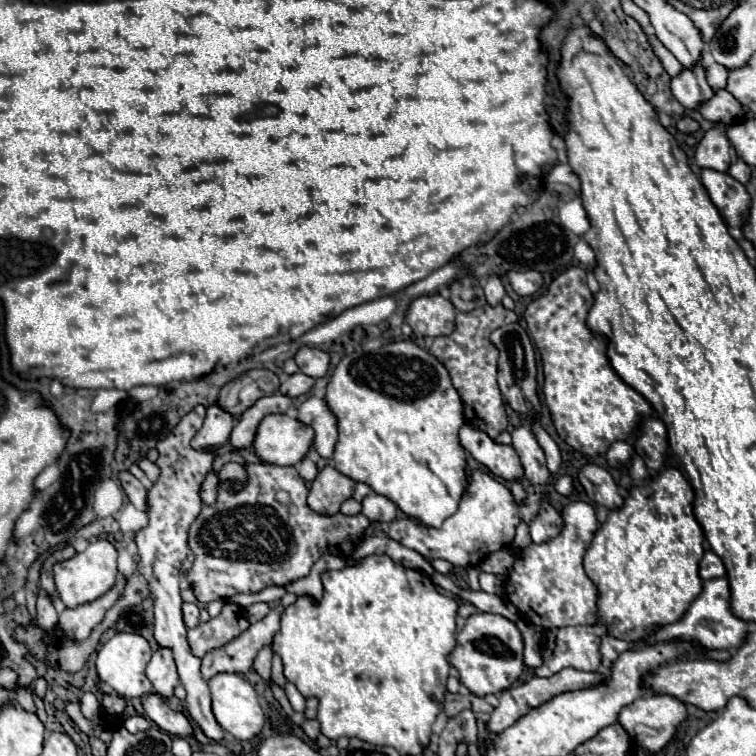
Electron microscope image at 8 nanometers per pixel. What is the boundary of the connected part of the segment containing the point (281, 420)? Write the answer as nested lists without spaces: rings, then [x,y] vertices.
[[[267,415],[257,429],[255,453],[265,463],[295,465],[313,445],[315,431],[289,415]]]

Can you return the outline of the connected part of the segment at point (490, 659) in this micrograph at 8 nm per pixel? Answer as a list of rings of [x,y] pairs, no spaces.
[[[475,613],[457,633],[457,647],[451,653],[451,665],[457,667],[461,683],[483,697],[509,689],[523,673],[523,637],[515,623],[497,613]]]

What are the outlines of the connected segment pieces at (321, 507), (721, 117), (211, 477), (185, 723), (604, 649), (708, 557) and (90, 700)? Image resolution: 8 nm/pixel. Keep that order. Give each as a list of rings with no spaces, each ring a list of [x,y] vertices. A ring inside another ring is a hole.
[[[327,465],[323,471],[319,471],[317,479],[313,481],[307,503],[315,513],[335,515],[339,513],[341,503],[351,499],[353,489],[355,489],[355,481],[339,473],[335,467]]]
[[[725,89],[717,91],[711,101],[705,101],[699,107],[699,113],[707,121],[723,123],[723,125],[731,125],[731,123],[741,121],[745,117],[745,111],[743,111],[741,103],[729,91],[725,91]]]
[[[209,473],[201,485],[201,501],[205,505],[213,505],[217,501],[217,475]]]
[[[149,693],[147,697],[143,697],[141,703],[143,703],[145,713],[149,715],[149,719],[155,725],[159,725],[161,729],[165,729],[167,733],[183,737],[183,739],[193,735],[193,725],[189,721],[189,717],[181,711],[173,711],[159,695]]]
[[[605,635],[605,637],[601,639],[601,653],[603,653],[603,663],[601,663],[601,665],[603,665],[603,669],[607,669],[607,667],[615,661],[615,657],[617,657],[619,653],[631,649],[631,645],[633,645],[633,643],[625,643],[625,641],[621,641],[621,639],[615,639],[615,637]]]
[[[707,551],[699,563],[699,575],[701,579],[715,579],[715,577],[723,577],[725,575],[725,565],[723,561],[713,553]]]
[[[85,693],[83,697],[81,697],[81,713],[83,713],[83,717],[85,719],[95,719],[97,715],[99,715],[99,701],[95,699],[95,695],[93,693]]]

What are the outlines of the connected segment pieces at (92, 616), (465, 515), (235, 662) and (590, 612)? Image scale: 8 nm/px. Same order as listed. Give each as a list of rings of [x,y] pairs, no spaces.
[[[119,577],[119,583],[113,589],[109,589],[103,597],[99,597],[91,603],[79,605],[75,609],[65,609],[57,621],[57,627],[61,629],[61,633],[75,641],[87,639],[91,635],[91,631],[95,629],[95,625],[99,625],[103,621],[105,611],[111,605],[115,605],[115,601],[121,597],[123,585],[125,585],[125,579]]]
[[[473,471],[471,483],[461,499],[459,511],[451,515],[441,529],[429,529],[413,519],[397,519],[387,525],[373,523],[375,529],[385,531],[391,539],[399,541],[401,545],[415,549],[427,559],[445,559],[455,567],[475,567],[479,565],[487,555],[503,549],[505,545],[511,545],[515,537],[515,527],[523,523],[531,523],[531,519],[537,517],[541,503],[545,501],[545,495],[537,491],[529,491],[521,503],[517,503],[511,495],[511,491],[493,479],[489,473]]]
[[[287,593],[265,619],[251,625],[247,631],[243,631],[227,645],[213,649],[211,653],[205,653],[205,657],[201,659],[203,679],[209,681],[217,673],[247,673],[253,667],[253,659],[257,657],[257,653],[265,645],[269,645],[273,641],[273,635],[279,631],[279,617],[283,609],[295,603],[297,598],[297,595]]]
[[[575,501],[563,509],[563,531],[543,543],[521,549],[515,557],[513,569],[505,581],[505,597],[517,607],[519,615],[543,629],[565,627],[565,625],[593,625],[597,589],[593,581],[583,573],[583,555],[595,537],[599,523],[595,511],[585,501]]]

